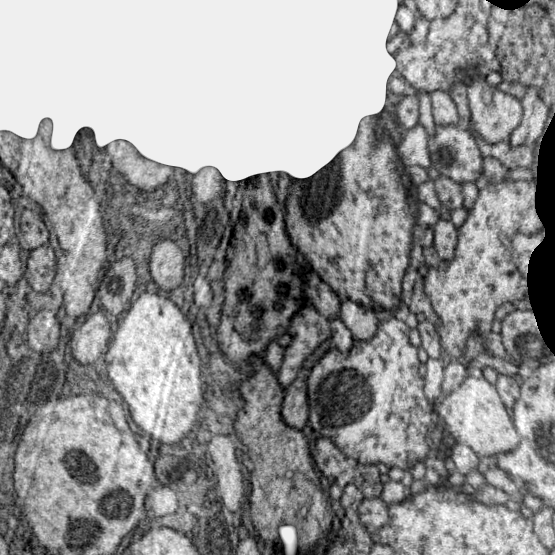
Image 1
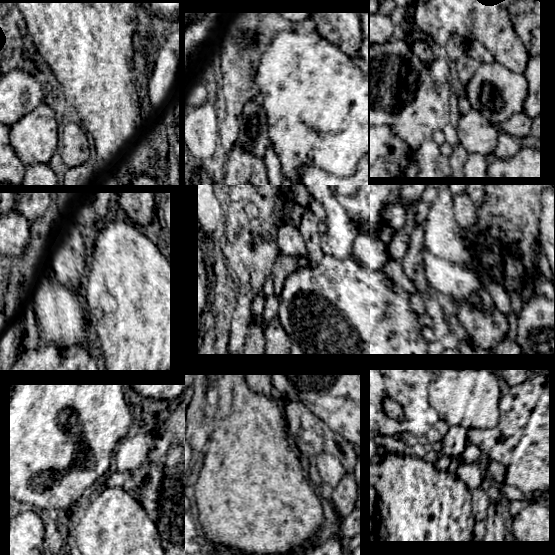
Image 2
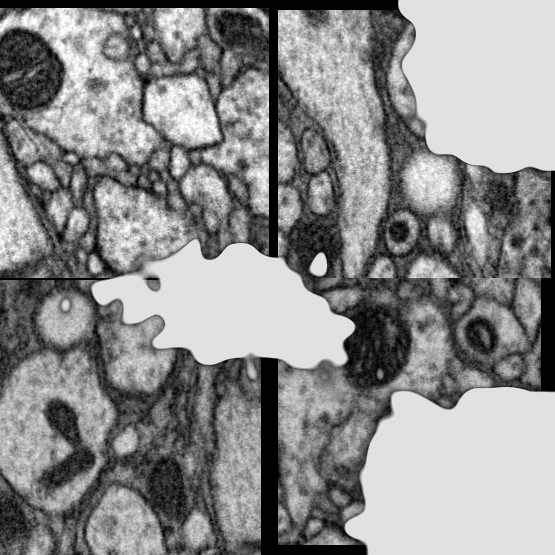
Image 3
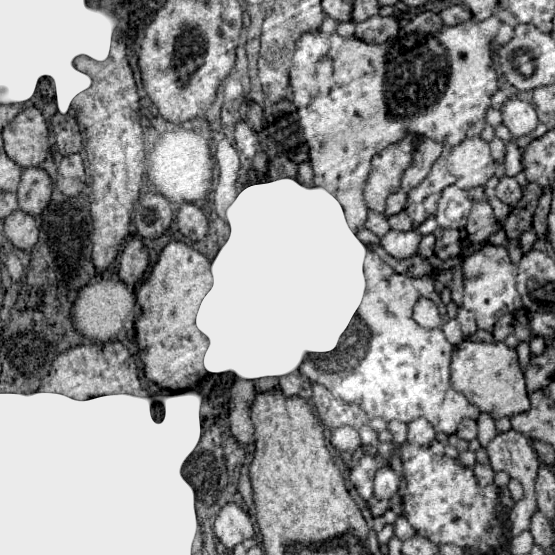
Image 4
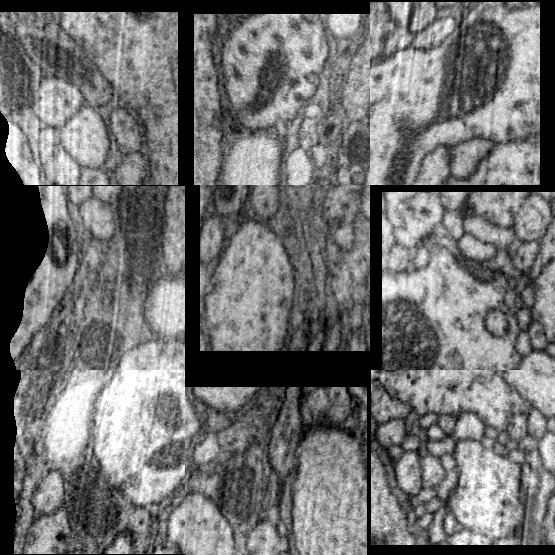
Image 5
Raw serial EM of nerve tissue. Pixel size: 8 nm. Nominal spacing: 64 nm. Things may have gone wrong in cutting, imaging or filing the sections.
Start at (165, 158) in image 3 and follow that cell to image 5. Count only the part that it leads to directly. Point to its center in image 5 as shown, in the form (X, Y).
(517, 428)

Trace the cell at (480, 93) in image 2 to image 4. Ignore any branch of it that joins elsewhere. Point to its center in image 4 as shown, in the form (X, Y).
(531, 60)

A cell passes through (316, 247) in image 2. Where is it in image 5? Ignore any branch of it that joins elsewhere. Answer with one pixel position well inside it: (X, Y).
(506, 61)

